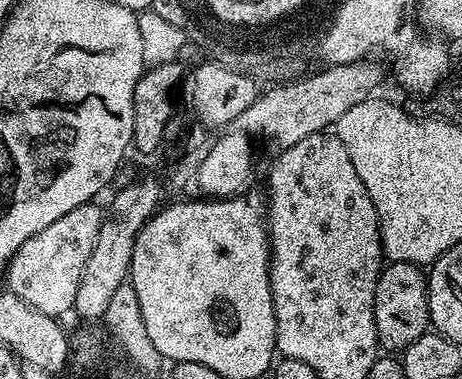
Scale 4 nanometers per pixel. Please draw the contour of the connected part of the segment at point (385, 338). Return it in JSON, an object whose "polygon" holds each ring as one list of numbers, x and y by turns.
{"polygon":[[387,263,376,282,374,313,378,342,387,353,400,354,412,346,431,327,427,273,417,264]]}

